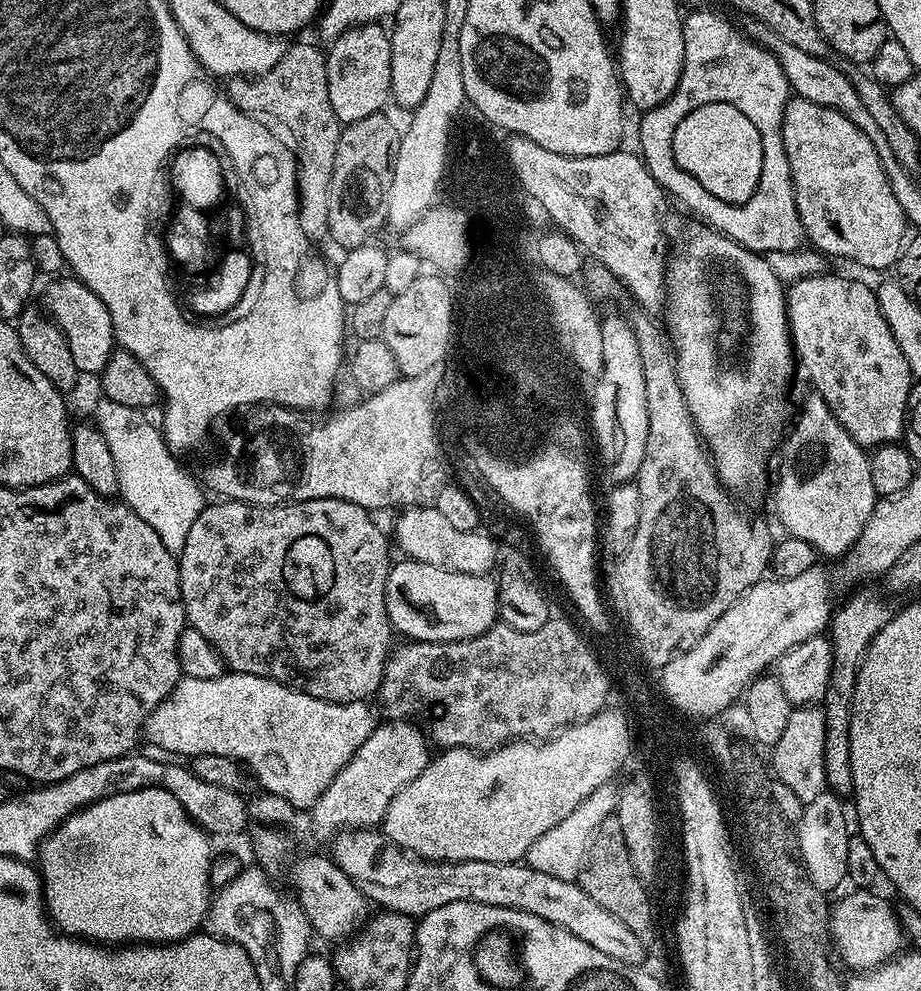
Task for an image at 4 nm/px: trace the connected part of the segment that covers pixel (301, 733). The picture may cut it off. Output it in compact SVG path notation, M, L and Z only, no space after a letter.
M228 670L218 678L181 678L173 686L172 693L145 720L143 735L149 740L149 745L170 750L177 757L222 754L238 760L250 772L252 768L265 793L280 795L295 808L308 810L318 802L326 786L334 782L350 758L354 758L358 746L370 738L374 719L368 706L363 700L349 704L319 700L270 678Z

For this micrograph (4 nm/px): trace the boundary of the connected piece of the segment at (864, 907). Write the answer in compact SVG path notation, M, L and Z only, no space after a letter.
M852 890L849 896L841 895L833 909L836 912L836 935L839 936L843 957L856 965L876 964L876 961L887 962L905 947L904 931L900 928L900 918L895 907L881 896L875 896L863 890Z

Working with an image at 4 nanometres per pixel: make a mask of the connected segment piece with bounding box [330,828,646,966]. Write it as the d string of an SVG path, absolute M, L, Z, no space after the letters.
M374 828L345 830L335 837L331 845L331 859L360 888L360 892L375 905L404 916L419 918L436 910L439 906L456 901L476 901L484 905L500 905L503 908L522 909L544 921L570 930L576 937L589 943L593 948L609 954L616 961L641 965L646 951L638 936L614 914L603 909L590 894L580 888L574 880L550 876L529 864L498 864L494 862L474 862L422 860L406 853L389 841Z

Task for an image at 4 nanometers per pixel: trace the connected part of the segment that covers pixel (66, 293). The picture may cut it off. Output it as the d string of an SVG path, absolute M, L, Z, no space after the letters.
M53 279L53 284L45 290L43 311L47 312L52 321L66 334L74 366L78 366L80 373L99 374L117 347L114 322L110 322L110 310L106 310L102 298L98 298L98 294L94 294L94 290L87 288L80 280L62 279Z

